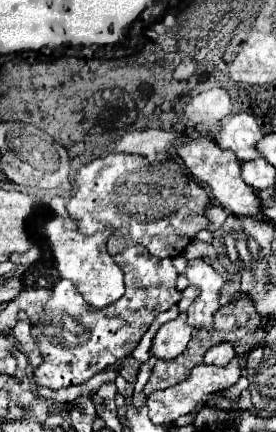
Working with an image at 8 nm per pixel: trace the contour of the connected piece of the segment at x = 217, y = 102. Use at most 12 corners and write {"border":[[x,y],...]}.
{"border":[[226,90],[192,96],[184,112],[196,124],[232,114]]}

